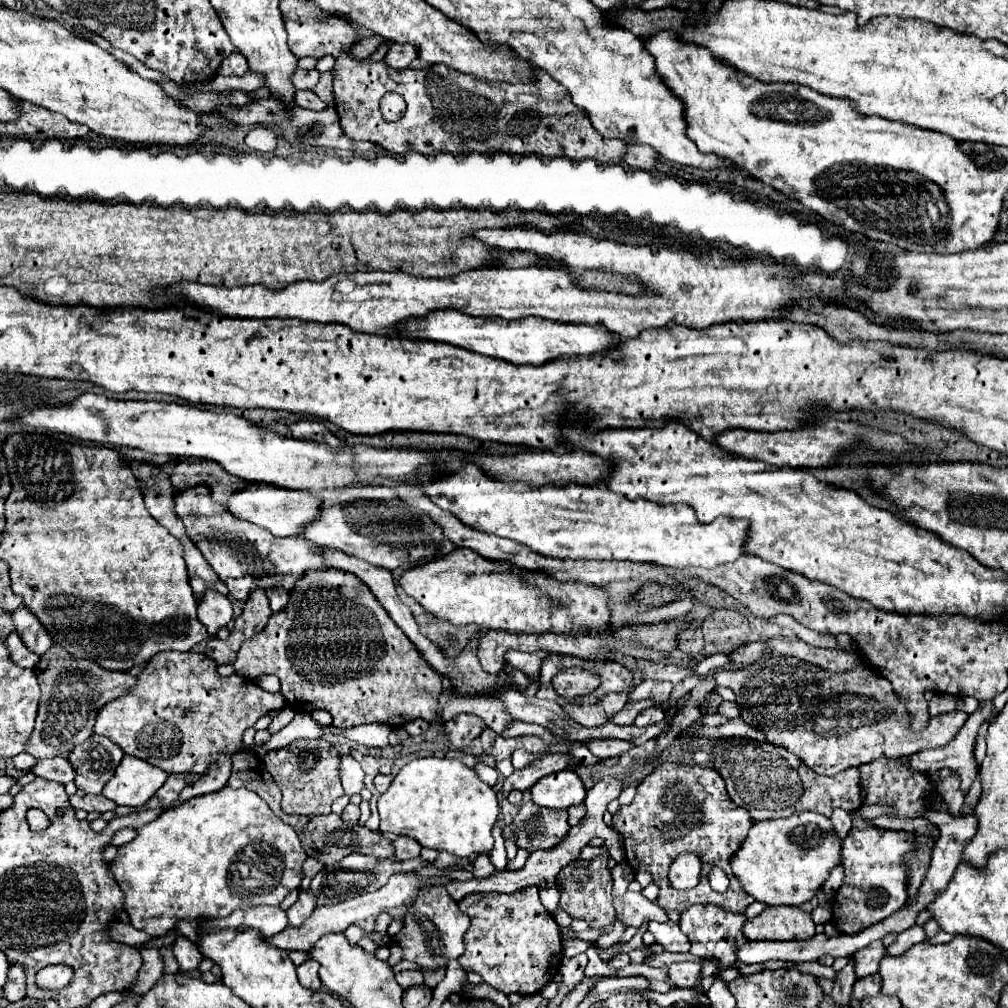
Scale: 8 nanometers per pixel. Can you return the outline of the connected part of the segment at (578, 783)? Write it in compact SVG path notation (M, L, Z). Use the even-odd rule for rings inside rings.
M560 770L540 778L530 788L530 792L532 792L532 800L538 806L556 808L556 810L566 810L570 806L576 806L584 802L586 796L586 788L582 780L572 770Z

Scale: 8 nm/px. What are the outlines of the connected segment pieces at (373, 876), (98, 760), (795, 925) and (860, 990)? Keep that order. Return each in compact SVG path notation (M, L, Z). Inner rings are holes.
M352 852L352 856L346 856L344 860L332 864L332 866L324 866L320 874L316 874L312 878L312 886L310 890L318 896L318 906L326 906L326 904L336 904L336 902L344 902L352 896L358 896L362 892L376 892L376 888L382 888L388 882L388 876L396 874L396 872L412 872L418 870L422 866L432 866L430 862L422 862L420 858L412 858L412 860L376 860L374 856L364 856L364 854L356 854Z
M92 734L84 744L68 754L76 770L76 786L86 794L100 794L104 784L114 776L124 752L104 736Z
M766 908L744 926L748 940L810 940L816 934L812 916L796 908Z
M874 974L874 976L866 976L866 978L856 980L852 996L856 1000L862 1000L864 996L876 996L878 992L880 992L880 976Z

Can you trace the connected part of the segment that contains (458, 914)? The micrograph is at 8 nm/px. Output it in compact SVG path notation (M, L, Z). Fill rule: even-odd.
M424 886L406 912L406 922L396 940L402 946L406 960L420 964L424 970L434 970L446 966L448 960L458 958L464 952L464 934L468 926L470 918L458 908L452 896L448 896L444 886Z

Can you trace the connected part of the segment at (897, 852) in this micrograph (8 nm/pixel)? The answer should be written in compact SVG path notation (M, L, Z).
M862 810L852 812L852 828L842 840L844 884L836 892L832 920L844 934L860 932L862 928L884 920L904 906L908 900L908 878L904 856L916 848L916 834L902 830L886 830L862 818Z

